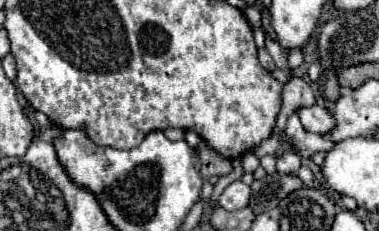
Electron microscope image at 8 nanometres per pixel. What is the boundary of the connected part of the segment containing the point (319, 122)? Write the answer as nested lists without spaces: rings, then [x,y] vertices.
[[[304,106],[298,110],[300,122],[308,132],[316,132],[316,134],[326,134],[328,130],[332,130],[332,126],[336,122],[332,122],[332,114],[326,106]]]

